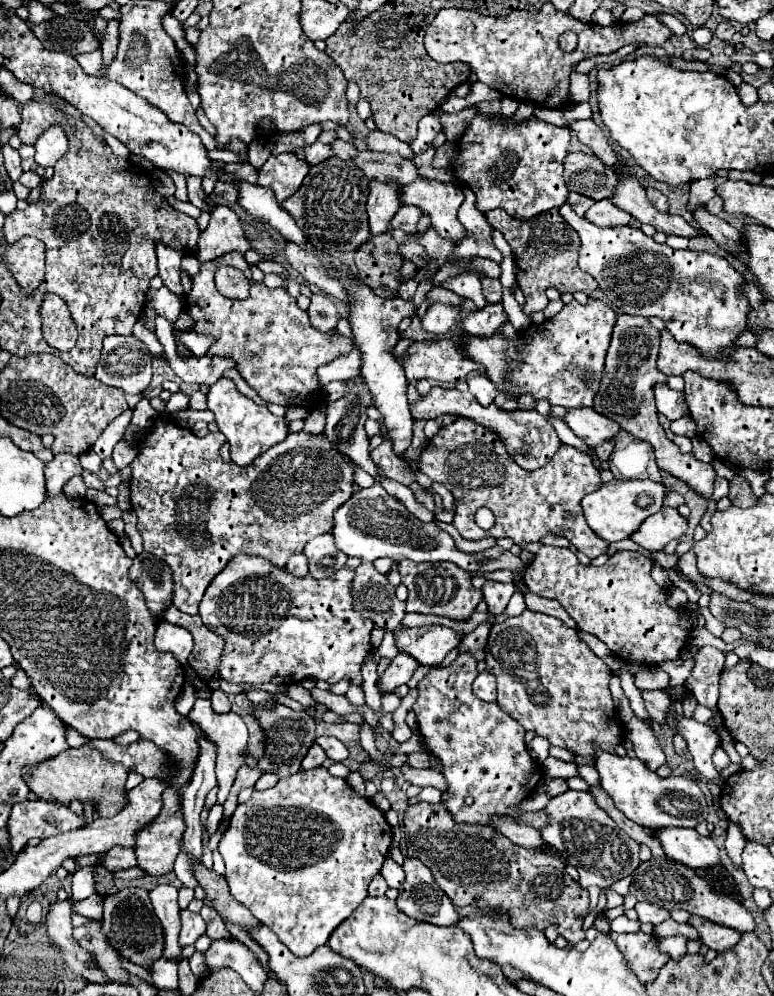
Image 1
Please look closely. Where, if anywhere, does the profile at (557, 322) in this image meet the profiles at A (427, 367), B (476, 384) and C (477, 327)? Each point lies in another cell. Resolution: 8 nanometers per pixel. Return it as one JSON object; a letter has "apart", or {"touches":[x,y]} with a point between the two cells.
{"A":{"touches":[468,357]},"B":{"touches":[492,382]},"C":{"touches":[482,336]}}

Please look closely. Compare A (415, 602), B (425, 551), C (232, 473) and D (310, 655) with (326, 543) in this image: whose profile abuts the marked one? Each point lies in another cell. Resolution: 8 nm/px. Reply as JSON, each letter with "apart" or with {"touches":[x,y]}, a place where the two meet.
{"A":"apart","B":{"touches":[338,547]},"C":{"touches":[314,537]},"D":{"touches":[328,576]}}

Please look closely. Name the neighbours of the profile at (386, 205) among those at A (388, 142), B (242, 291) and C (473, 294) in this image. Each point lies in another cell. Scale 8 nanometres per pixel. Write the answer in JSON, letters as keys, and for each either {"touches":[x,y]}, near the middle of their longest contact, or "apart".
{"A":"apart","B":"apart","C":"apart"}

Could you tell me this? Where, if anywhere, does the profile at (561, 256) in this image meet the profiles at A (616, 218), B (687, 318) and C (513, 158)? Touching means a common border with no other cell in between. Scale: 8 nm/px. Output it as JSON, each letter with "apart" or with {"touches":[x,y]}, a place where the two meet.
{"A":"apart","B":{"touches":[578,248]},"C":{"touches":[518,218]}}

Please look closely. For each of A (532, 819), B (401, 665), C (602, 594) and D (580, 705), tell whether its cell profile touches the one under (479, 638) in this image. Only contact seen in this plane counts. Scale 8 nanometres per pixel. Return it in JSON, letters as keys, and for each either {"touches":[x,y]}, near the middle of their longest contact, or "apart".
{"A":{"touches":[471,654]},"B":"apart","C":"apart","D":{"touches":[486,642]}}

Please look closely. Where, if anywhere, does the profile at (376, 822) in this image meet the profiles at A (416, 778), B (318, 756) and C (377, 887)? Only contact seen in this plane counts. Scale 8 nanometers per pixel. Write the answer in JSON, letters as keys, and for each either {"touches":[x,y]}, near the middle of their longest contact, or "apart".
{"A":"apart","B":{"touches":[312,768]},"C":{"touches":[370,882]}}

